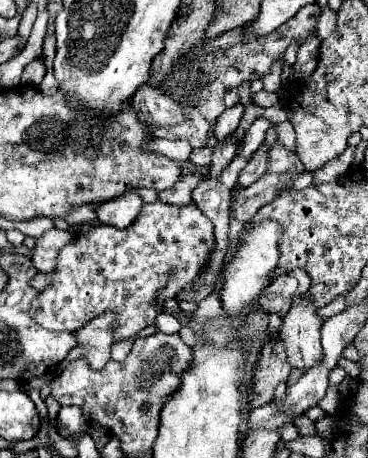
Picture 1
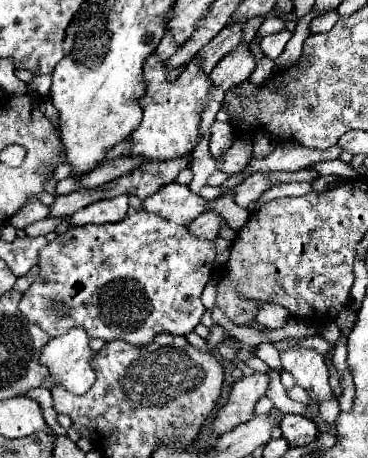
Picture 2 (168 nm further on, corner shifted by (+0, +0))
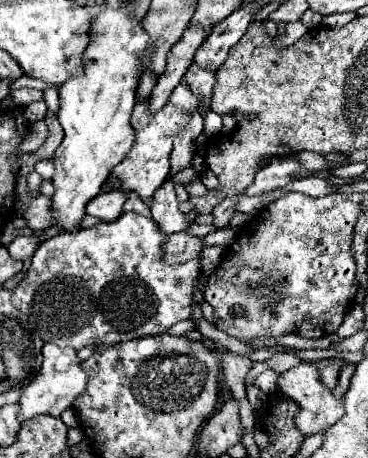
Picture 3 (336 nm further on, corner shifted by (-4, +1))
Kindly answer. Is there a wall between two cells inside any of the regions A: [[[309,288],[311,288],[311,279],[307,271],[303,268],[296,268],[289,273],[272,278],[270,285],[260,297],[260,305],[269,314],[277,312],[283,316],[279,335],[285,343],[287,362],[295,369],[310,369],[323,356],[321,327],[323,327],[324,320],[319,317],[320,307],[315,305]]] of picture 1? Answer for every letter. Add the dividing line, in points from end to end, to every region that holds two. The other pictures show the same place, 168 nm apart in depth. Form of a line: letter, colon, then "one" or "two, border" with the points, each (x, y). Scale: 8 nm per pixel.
A: two, border (308, 289), (292, 302), (284, 316)

